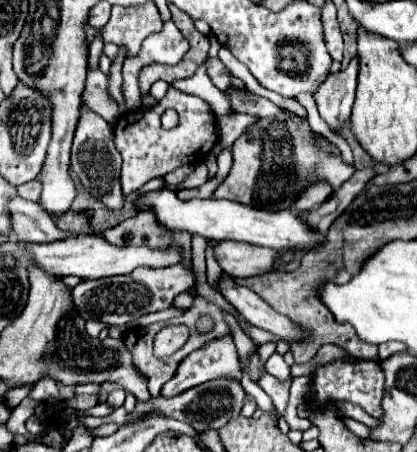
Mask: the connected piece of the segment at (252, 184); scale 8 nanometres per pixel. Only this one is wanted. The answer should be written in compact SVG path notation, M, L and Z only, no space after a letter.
M285 110L275 116L261 118L249 136L241 136L233 142L231 152L233 168L213 196L251 208L263 208L267 212L293 208L295 198L313 182L327 182L333 190L339 190L341 184L355 174L355 168L343 162L341 156L321 150L319 138L311 132L305 118L295 122Z

